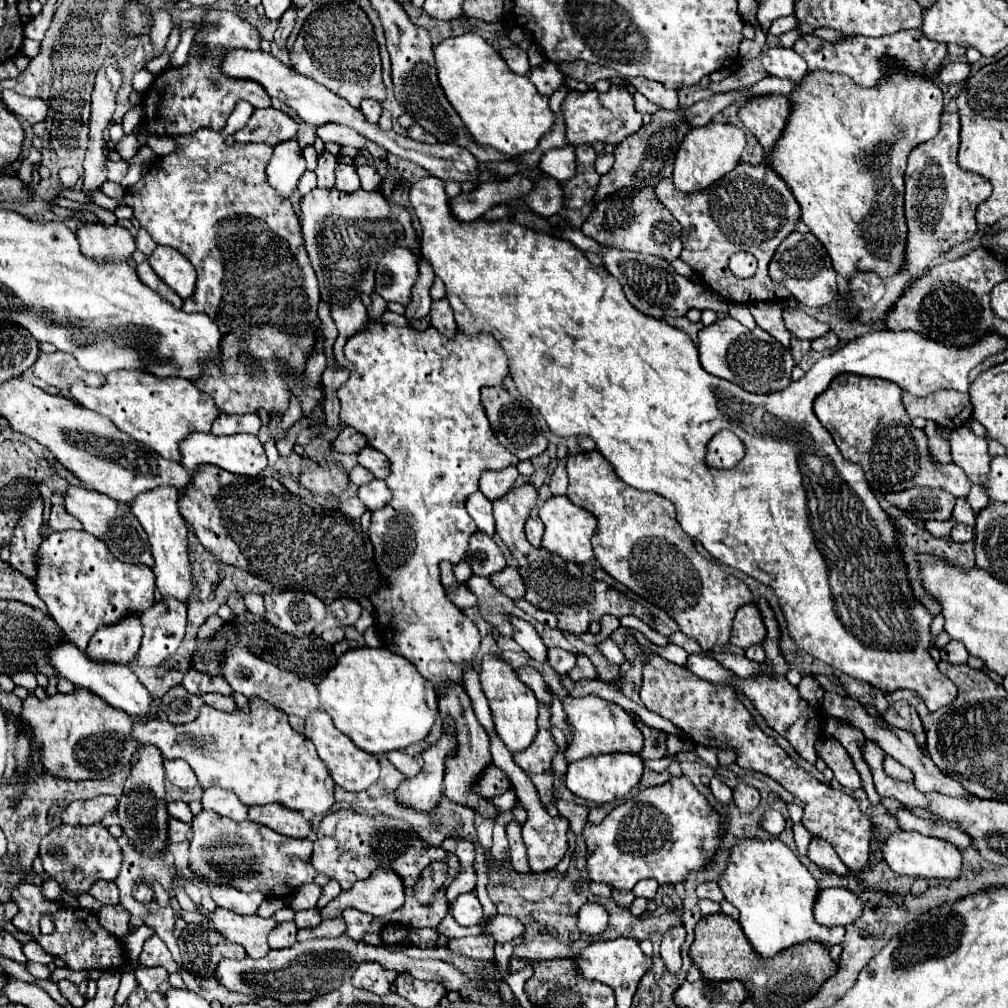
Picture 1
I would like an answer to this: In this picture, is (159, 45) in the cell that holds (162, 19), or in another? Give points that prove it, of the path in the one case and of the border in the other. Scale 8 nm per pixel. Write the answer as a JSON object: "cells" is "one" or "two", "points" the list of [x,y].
{"cells":"one","points":[[161,32]]}

